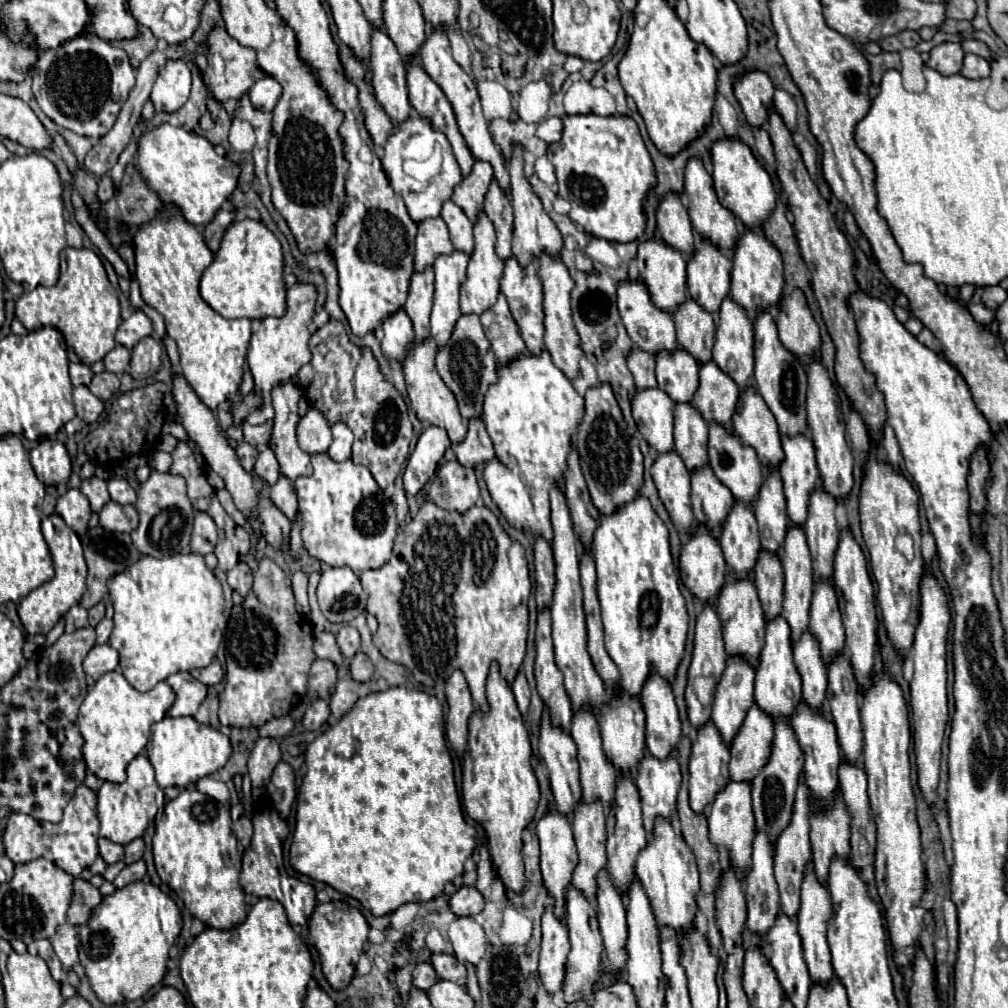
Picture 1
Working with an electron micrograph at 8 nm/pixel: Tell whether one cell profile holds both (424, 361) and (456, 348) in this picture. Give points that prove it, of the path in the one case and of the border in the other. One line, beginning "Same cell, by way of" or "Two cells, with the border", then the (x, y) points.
Two cells, with the border (439, 351), (435, 359), (436, 368), (448, 390), (454, 394), (460, 416), (467, 421)

